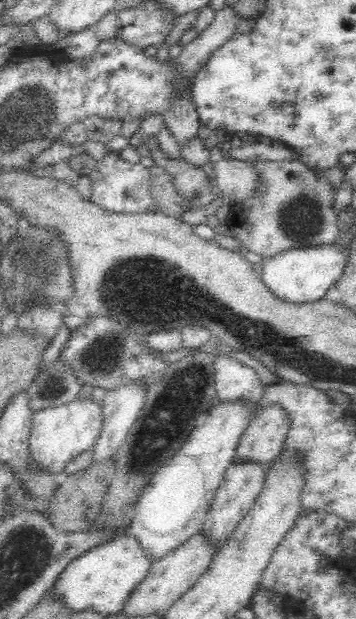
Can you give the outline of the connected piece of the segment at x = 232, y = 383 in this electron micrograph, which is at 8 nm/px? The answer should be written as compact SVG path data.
M216 353L212 355L212 363L220 401L261 393L261 381L256 369L240 363L232 353Z

